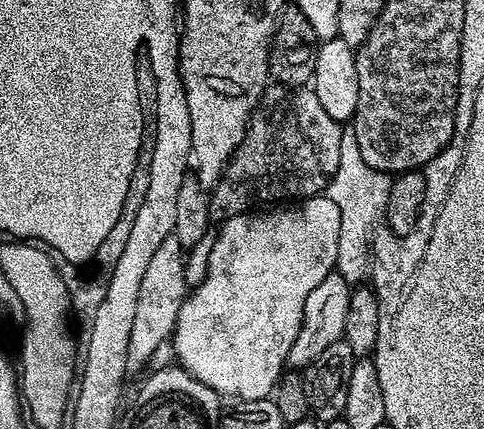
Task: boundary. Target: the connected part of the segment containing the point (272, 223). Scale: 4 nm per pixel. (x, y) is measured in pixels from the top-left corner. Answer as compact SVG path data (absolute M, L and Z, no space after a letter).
M327 194L309 196L293 204L296 204L293 208L280 206L255 214L230 216L223 221L219 225L220 230L215 233L207 275L188 292L178 312L170 347L180 359L177 360L179 367L185 368L194 379L210 386L221 397L237 396L240 400L257 402L273 395L304 322L306 298L310 298L322 278L337 267L340 238L338 206L334 206Z

